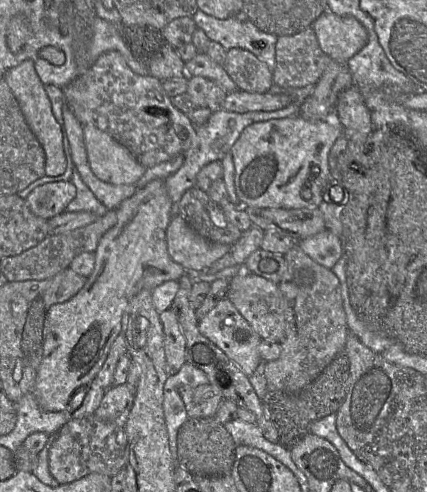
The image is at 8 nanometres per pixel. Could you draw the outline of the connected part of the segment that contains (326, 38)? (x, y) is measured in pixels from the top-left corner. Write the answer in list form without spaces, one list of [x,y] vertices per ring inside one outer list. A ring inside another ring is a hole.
[[[323,13],[312,26],[322,51],[332,60],[346,64],[365,47],[368,34],[353,16]]]

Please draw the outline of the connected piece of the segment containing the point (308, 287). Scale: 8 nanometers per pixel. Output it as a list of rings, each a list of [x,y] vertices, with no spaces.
[[[297,243],[286,254],[287,271],[278,286],[289,302],[289,323],[277,360],[265,362],[267,388],[287,393],[299,392],[313,382],[345,349],[349,334],[338,276],[307,255]]]

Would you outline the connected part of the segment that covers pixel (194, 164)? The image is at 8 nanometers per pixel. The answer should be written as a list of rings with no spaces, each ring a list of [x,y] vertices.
[[[292,103],[290,106],[275,111],[251,111],[245,113],[229,112],[224,109],[213,110],[206,124],[196,127],[196,138],[190,149],[184,153],[184,161],[181,167],[166,180],[166,188],[173,205],[176,205],[183,194],[195,187],[196,177],[199,171],[207,164],[222,159],[231,153],[233,145],[240,137],[243,130],[256,122],[263,122],[276,118],[287,118],[299,115],[301,103]]]

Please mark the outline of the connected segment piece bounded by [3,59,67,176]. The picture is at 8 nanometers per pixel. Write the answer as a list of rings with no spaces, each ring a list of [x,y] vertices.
[[[26,59],[17,66],[8,69],[3,78],[17,99],[29,128],[45,151],[45,174],[47,176],[62,175],[67,168],[63,136],[65,130],[53,113],[51,101],[45,90],[45,84],[38,76],[33,60]]]

